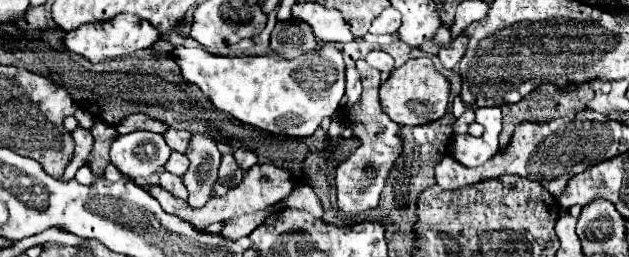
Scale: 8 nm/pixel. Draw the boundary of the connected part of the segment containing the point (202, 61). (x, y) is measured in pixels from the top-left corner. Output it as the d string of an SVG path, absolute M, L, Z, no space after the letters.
M180 45L172 51L172 59L216 109L230 113L240 123L278 135L310 137L324 117L336 113L336 103L340 105L344 97L342 55L330 45L290 61L276 57L218 57L200 47L186 49Z

